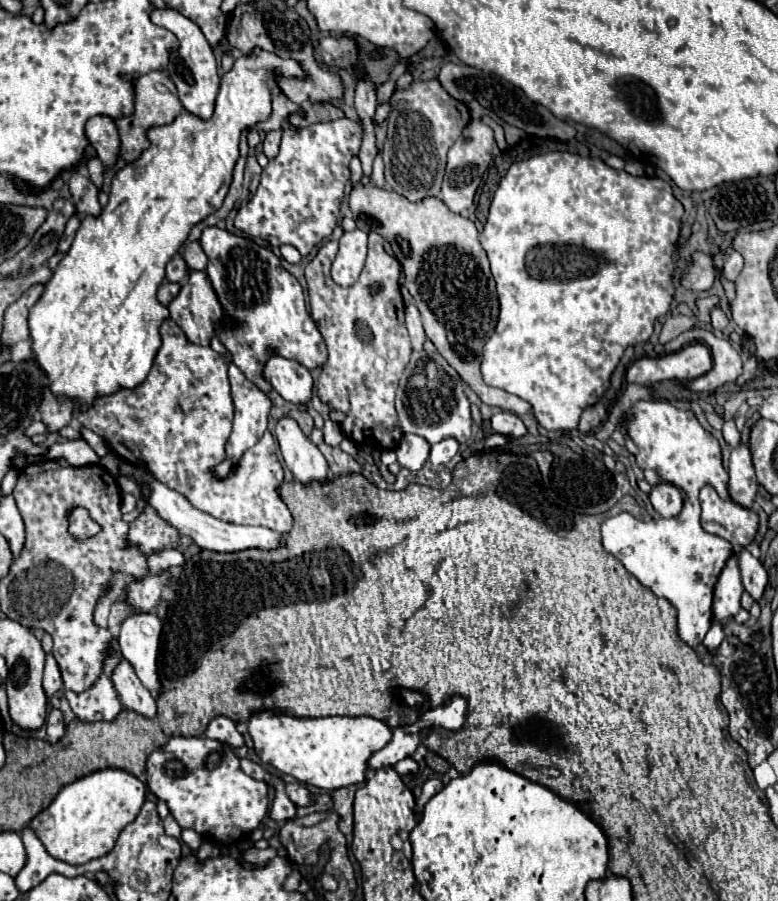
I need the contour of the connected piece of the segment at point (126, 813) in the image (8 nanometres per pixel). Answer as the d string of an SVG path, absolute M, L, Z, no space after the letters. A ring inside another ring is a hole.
M103 769L65 785L53 803L43 809L29 827L41 839L51 857L69 865L85 865L113 849L119 833L137 817L143 803L145 785L135 775L121 769Z

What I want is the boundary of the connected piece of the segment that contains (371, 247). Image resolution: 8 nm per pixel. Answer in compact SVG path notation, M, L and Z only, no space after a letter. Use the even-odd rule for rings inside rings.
M369 233L365 267L361 271L361 277L351 287L341 287L331 279L331 263L337 255L337 249L339 249L337 241L327 241L305 269L311 319L317 325L317 329L323 335L323 341L327 345L327 361L321 365L317 395L319 395L321 403L325 403L331 411L341 411L345 415L345 419L339 425L341 425L343 433L349 435L347 439L351 439L359 445L367 443L367 441L361 441L361 435L373 435L367 431L381 427L381 431L391 435L391 429L397 425L395 391L397 391L397 383L399 383L399 379L409 363L411 351L413 351L411 341L409 341L409 333L405 329L405 305L403 305L403 297L399 293L401 265L395 257L391 257L383 249L383 243L385 241L381 235ZM373 283L381 285L379 293L369 291L369 287Z

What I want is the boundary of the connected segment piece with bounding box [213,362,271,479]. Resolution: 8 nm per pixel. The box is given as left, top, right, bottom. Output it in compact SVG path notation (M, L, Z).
M231 362L228 365L228 375L231 379L231 395L233 395L233 403L235 403L235 421L233 421L233 433L229 437L227 443L227 461L223 461L221 465L217 465L213 471L215 475L227 477L233 463L249 449L253 447L261 435L267 431L267 419L269 419L269 411L271 411L271 399L267 393L263 393L259 387L253 387L253 383L249 383L249 379L245 379L245 375L237 369L237 365Z

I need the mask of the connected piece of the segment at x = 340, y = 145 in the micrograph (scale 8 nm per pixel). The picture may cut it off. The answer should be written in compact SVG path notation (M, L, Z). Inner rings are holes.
M347 117L329 123L313 123L305 129L287 127L283 131L279 155L271 159L269 165L263 169L261 183L255 195L249 199L249 203L237 211L233 221L235 229L251 237L261 237L269 241L271 247L293 245L301 253L301 257L307 257L313 251L313 247L323 241L323 237L331 235L339 219L343 189L345 183L349 181L349 161L353 155L359 153L359 145L361 145L361 127L359 123L349 121Z

